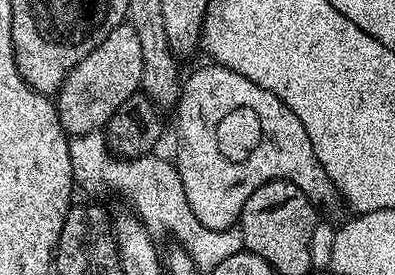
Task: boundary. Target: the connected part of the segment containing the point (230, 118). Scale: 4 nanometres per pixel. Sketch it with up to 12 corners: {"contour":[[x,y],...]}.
{"contour":[[224,65],[187,74],[180,178],[233,228],[268,181],[342,205],[298,115]]}

